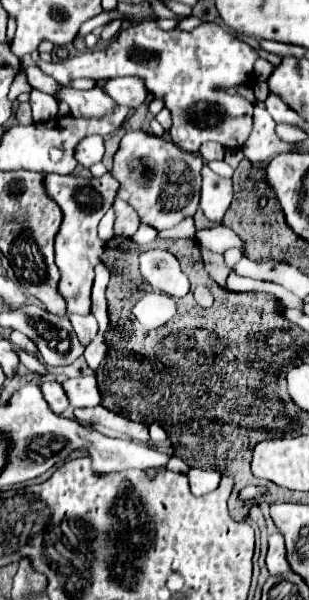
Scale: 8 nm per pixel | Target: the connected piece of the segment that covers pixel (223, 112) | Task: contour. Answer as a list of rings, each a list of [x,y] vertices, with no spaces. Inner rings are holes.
[[[145,20],[121,30],[107,50],[83,52],[67,60],[37,62],[37,66],[51,78],[69,76],[69,80],[91,78],[99,82],[117,76],[139,76],[147,84],[147,92],[165,100],[165,108],[173,118],[171,140],[187,152],[199,152],[207,140],[219,142],[223,148],[243,148],[253,128],[253,106],[221,88],[249,82],[255,60],[257,54],[249,44],[213,22],[185,32],[161,30],[153,20]]]

